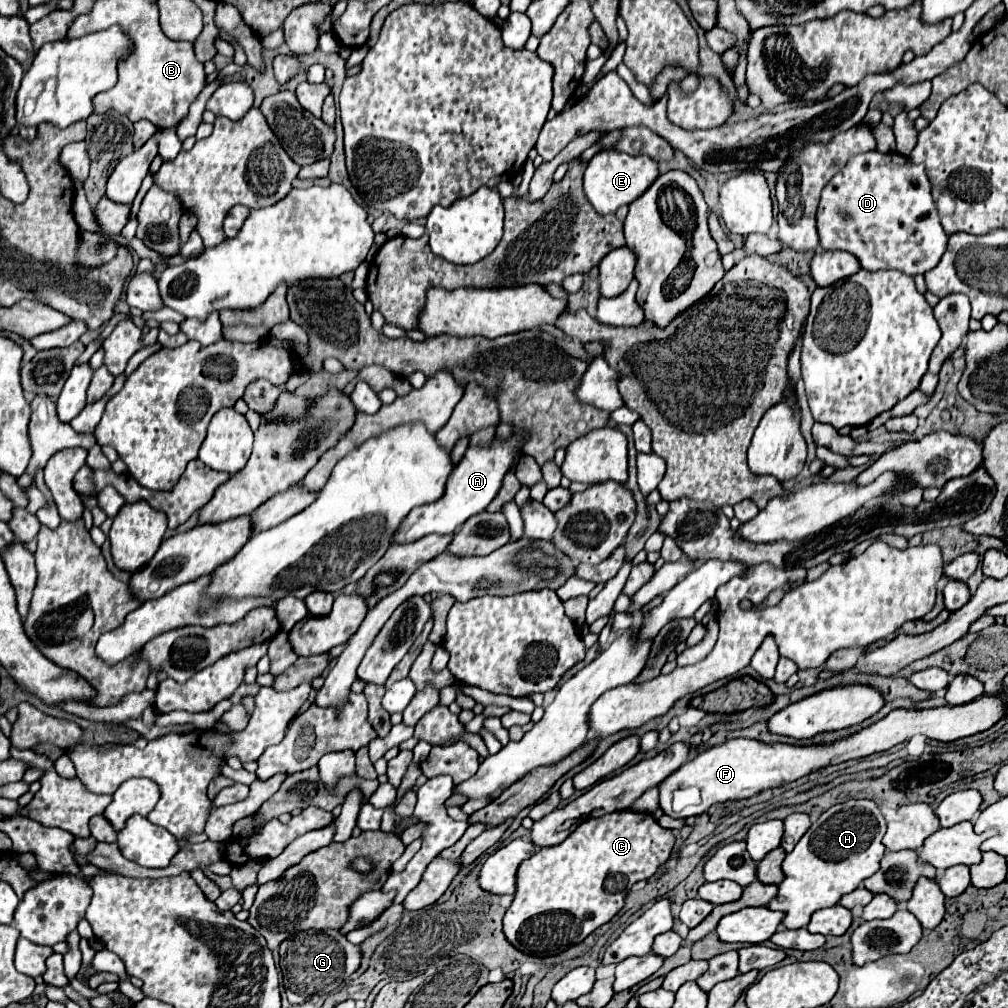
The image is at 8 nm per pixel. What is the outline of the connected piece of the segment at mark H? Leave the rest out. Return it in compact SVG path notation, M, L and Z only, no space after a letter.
M849 799L827 809L799 839L795 849L787 853L781 865L785 879L777 885L777 895L767 905L771 911L785 913L781 925L785 929L807 927L817 909L837 905L845 893L855 891L871 877L885 855L885 845L881 843L885 825L879 807L869 799Z

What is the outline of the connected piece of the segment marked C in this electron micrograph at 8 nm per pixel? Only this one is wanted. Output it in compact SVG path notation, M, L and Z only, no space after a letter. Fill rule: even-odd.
M615 811L611 815L605 815L605 817L599 817L599 819L589 819L585 823L581 823L563 843L555 845L555 847L545 847L545 849L539 849L533 857L529 857L525 863L521 863L519 871L517 871L517 889L515 889L515 897L513 897L513 903L511 907L507 909L505 917L503 917L503 935L505 939L517 947L521 953L527 953L527 955L535 955L535 957L549 957L549 955L557 955L561 951L565 951L567 947L571 945L577 945L581 943L589 933L593 933L595 929L599 929L601 925L605 925L607 921L611 921L615 917L615 913L619 913L619 909L623 907L623 901L629 893L629 889L641 881L641 879L649 879L651 875L657 873L657 869L669 859L671 855L671 849L673 849L673 843L675 843L675 835L671 829L663 829L659 827L659 823L649 815L649 813L635 813L635 811Z

